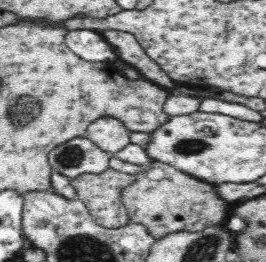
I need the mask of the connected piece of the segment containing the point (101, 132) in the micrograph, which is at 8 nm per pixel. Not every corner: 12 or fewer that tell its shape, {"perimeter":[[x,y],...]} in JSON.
{"perimeter":[[119,119],[92,122],[87,139],[111,155],[128,146],[129,129]]}

